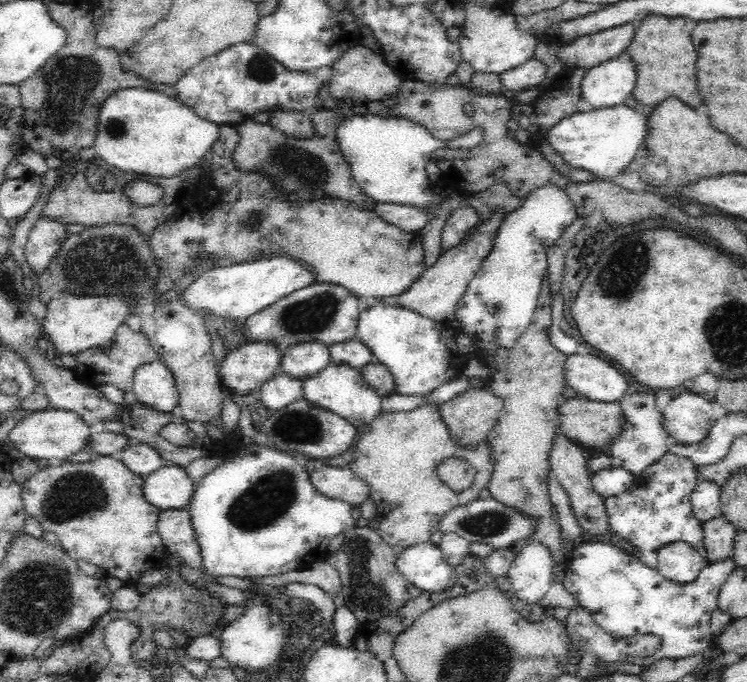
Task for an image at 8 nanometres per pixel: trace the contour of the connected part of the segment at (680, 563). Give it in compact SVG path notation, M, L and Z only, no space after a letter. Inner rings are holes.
M670 542L656 552L657 569L666 580L678 583L696 580L698 573L707 566L705 556L689 542Z

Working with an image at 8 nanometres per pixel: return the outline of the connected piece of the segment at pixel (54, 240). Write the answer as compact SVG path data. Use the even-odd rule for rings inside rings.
M38 220L26 238L25 263L39 276L50 265L56 252L66 240L65 225L52 220Z

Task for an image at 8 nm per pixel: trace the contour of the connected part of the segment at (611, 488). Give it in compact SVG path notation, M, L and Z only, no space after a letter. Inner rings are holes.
M625 467L608 468L608 470L600 470L592 473L590 480L595 491L601 497L618 496L630 493L633 486L635 475Z

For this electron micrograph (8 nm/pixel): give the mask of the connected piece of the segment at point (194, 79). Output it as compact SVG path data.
M236 42L234 44L230 44L230 46L226 46L226 48L222 48L216 54L212 56L208 56L204 58L204 60L200 61L198 64L195 64L192 68L189 68L179 79L174 86L175 96L180 99L186 106L189 106L200 118L204 118L209 120L210 122L215 122L218 125L229 125L232 126L234 124L238 124L243 120L248 119L256 110L266 110L269 108L273 111L278 110L303 110L303 107L311 106L314 104L319 105L320 98L318 95L318 88L320 88L320 78L310 77L306 73L300 72L292 72L289 71L283 64L276 61L276 59L272 58L265 50L262 50L259 46L256 46L250 42Z

